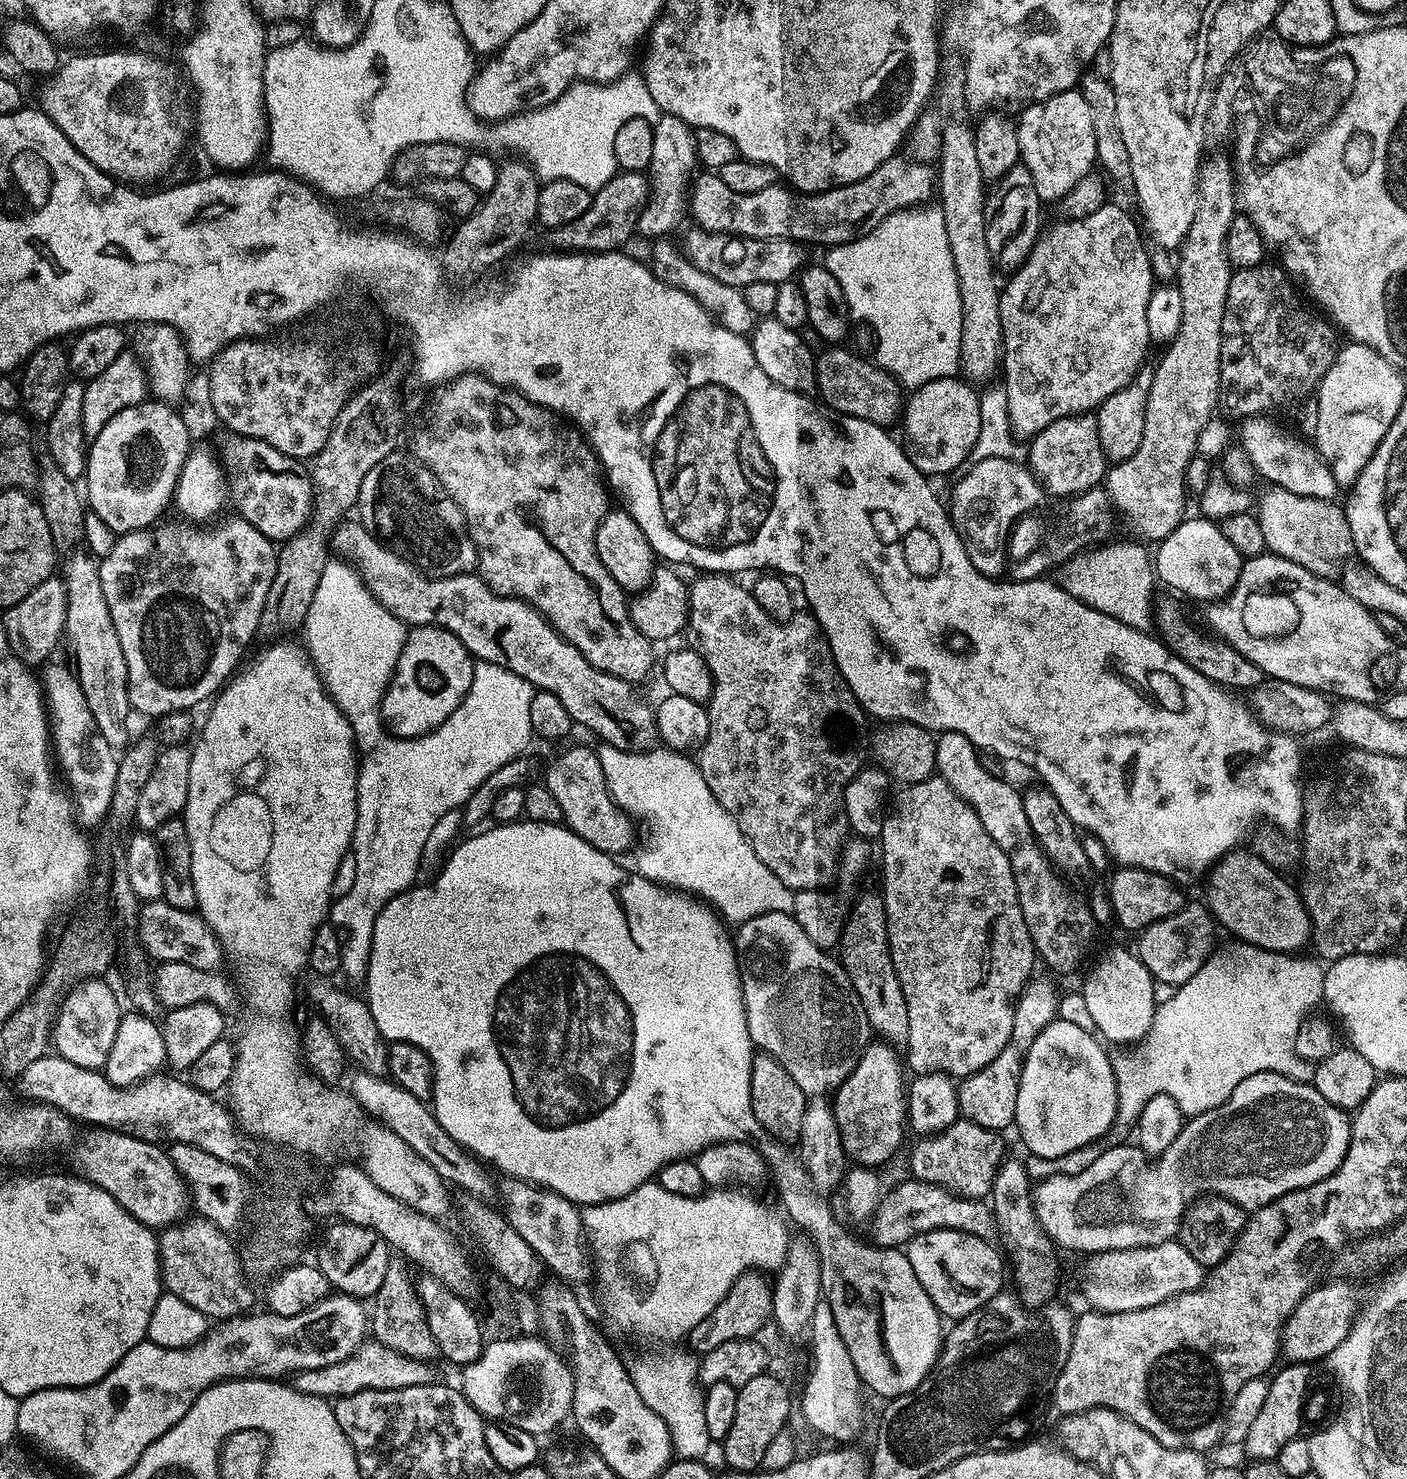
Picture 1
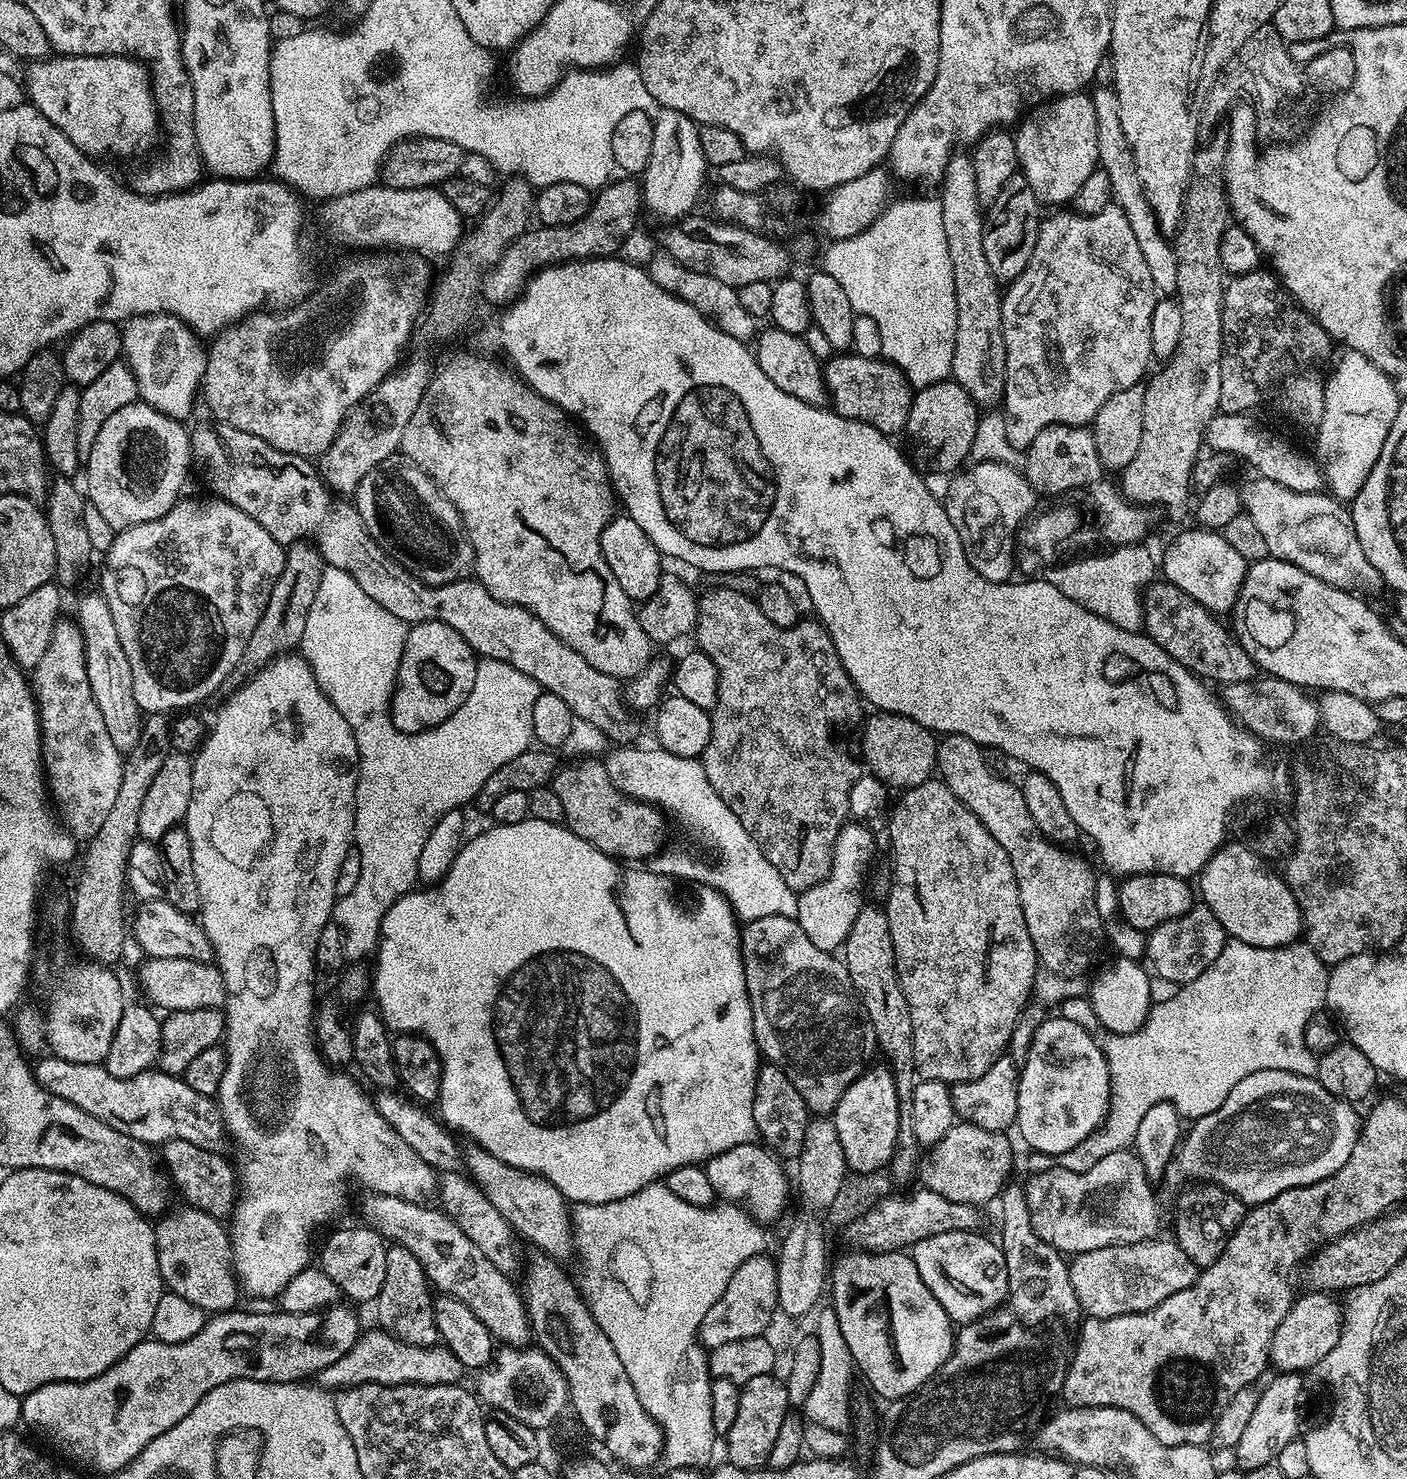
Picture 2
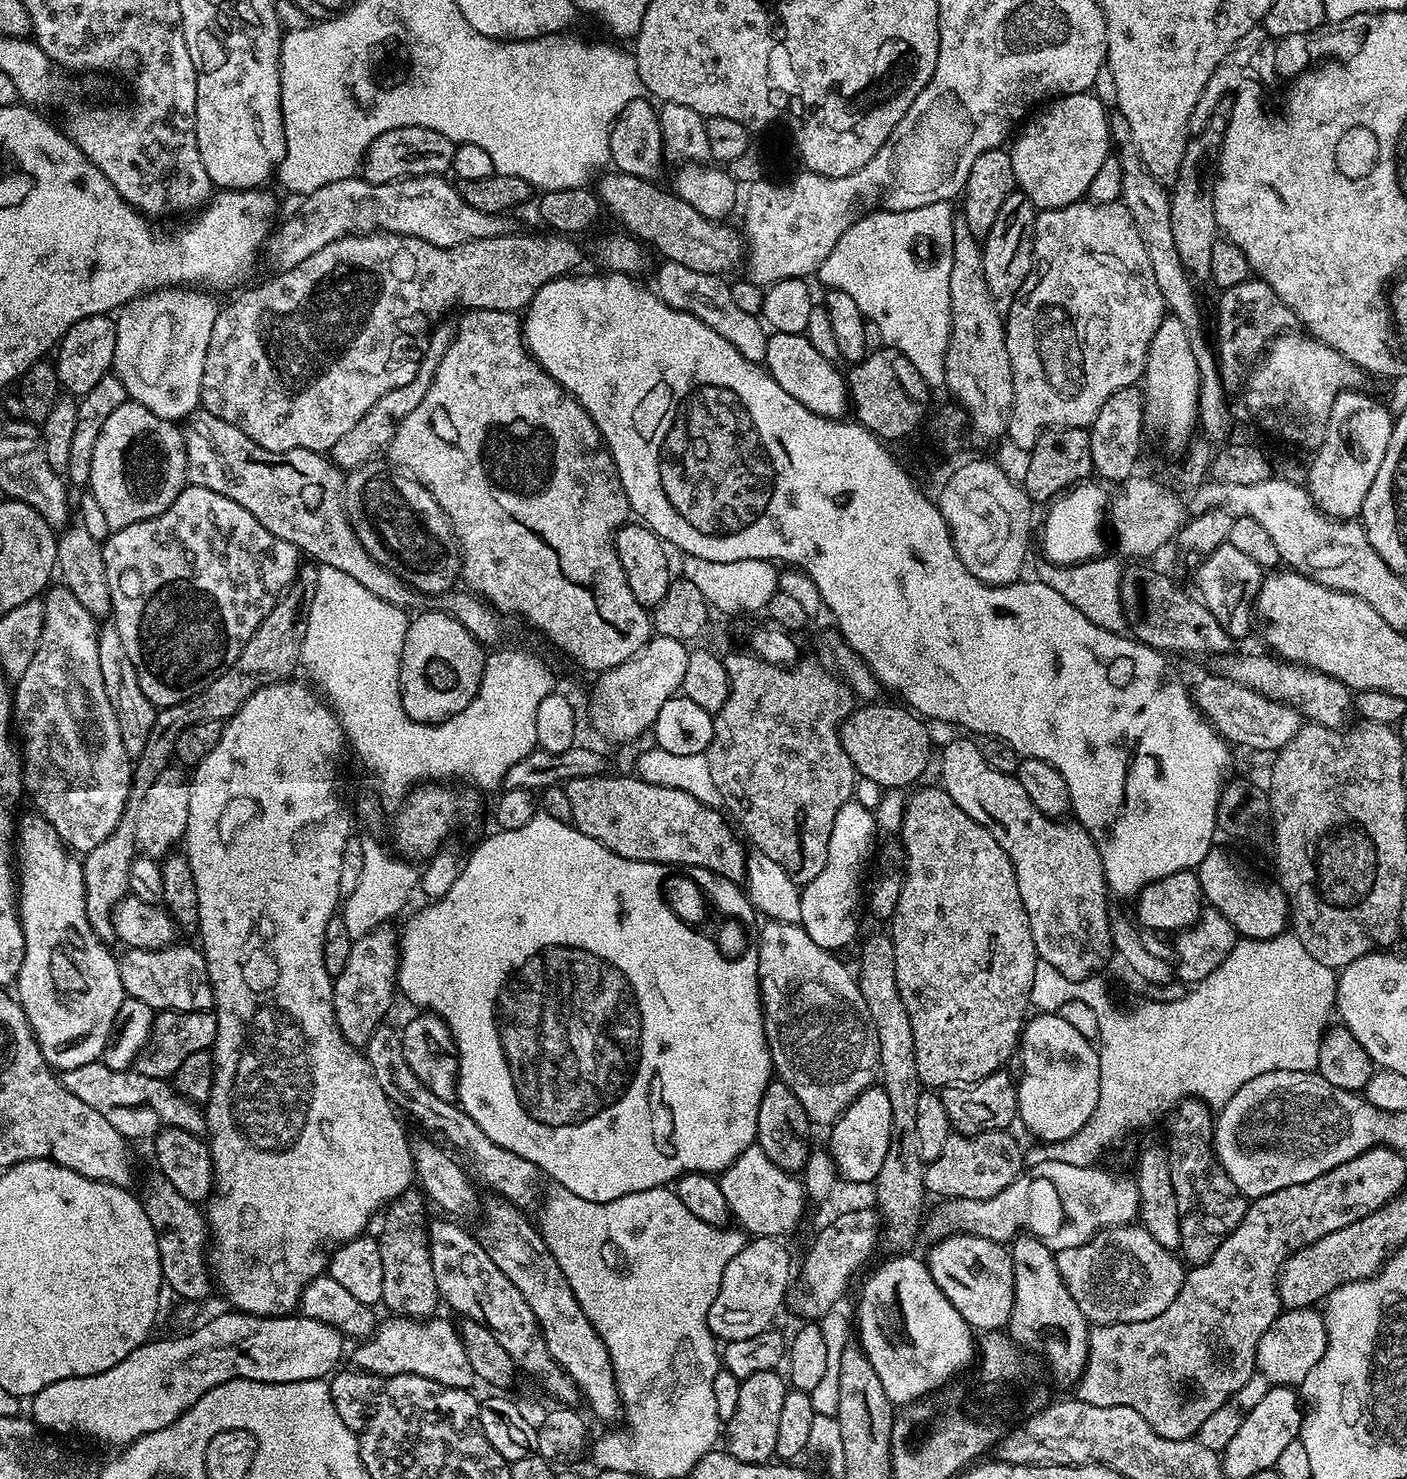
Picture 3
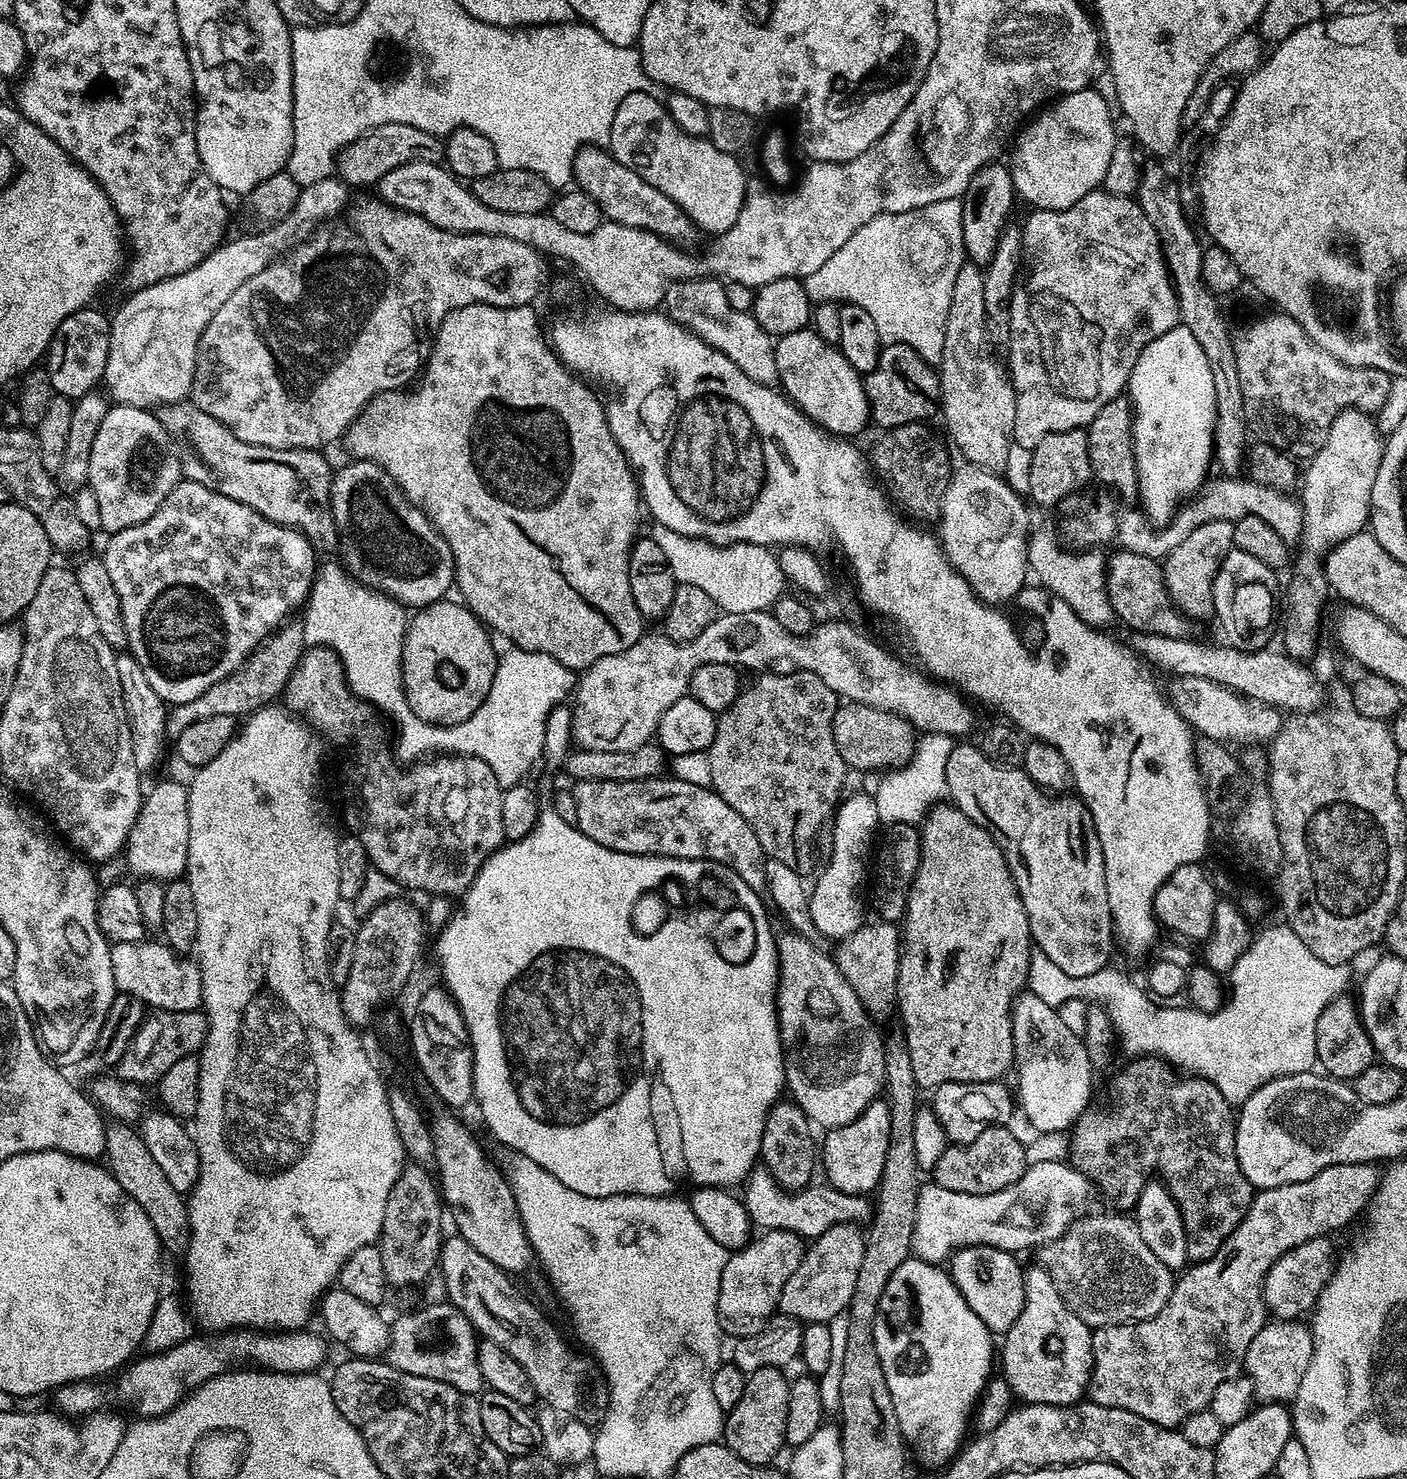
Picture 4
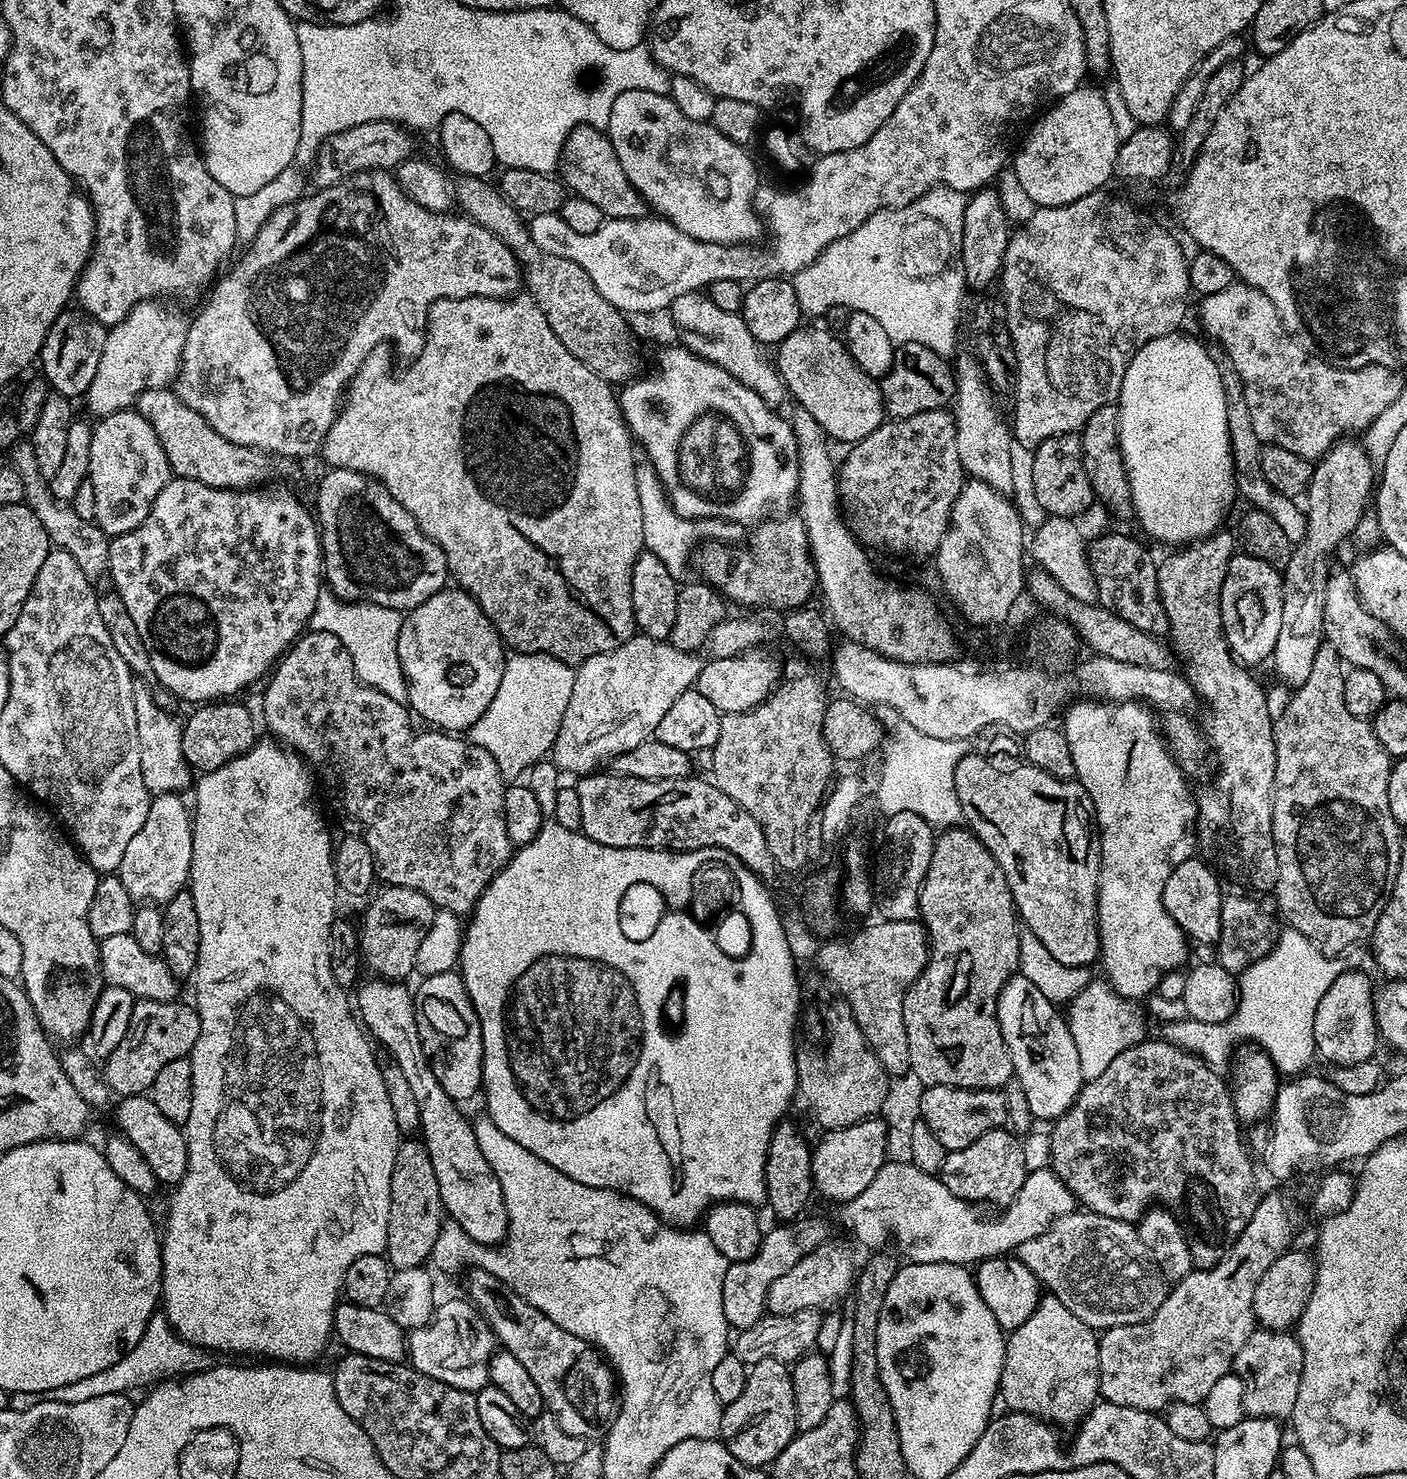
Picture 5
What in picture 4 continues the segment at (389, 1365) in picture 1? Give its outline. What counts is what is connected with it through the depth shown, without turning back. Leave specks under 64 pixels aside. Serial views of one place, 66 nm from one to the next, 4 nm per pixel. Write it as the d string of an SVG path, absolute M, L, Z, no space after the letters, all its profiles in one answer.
M450 1302L443 1303L408 1312L391 1321L387 1363L406 1374L434 1378L469 1394L479 1393L485 1383L478 1366L478 1333L462 1310Z

